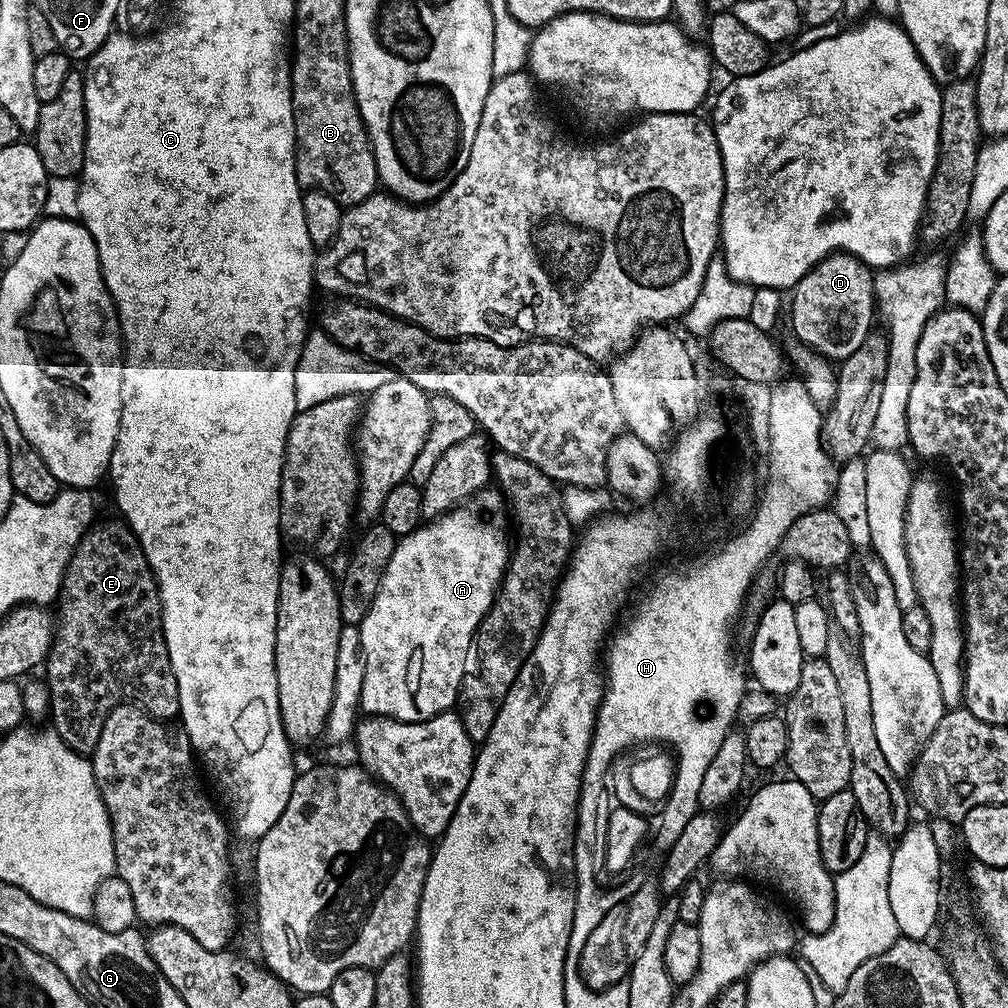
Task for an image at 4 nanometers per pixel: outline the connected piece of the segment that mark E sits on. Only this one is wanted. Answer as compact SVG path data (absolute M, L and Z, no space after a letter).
M119 519L108 520L105 524L97 523L89 527L84 533L76 549L72 551L72 557L68 567L64 569L64 580L60 583L60 595L58 605L60 609L54 612L54 631L52 634L52 645L48 651L46 669L48 668L48 689L47 698L50 709L51 727L70 746L70 750L81 754L90 754L98 746L98 738L102 734L102 726L106 726L106 718L119 706L135 702L141 705L145 712L149 712L156 720L172 722L179 717L180 703L178 702L178 682L174 678L174 670L170 666L170 654L166 650L166 638L164 637L164 616L160 613L160 587L156 584L156 578L152 574L152 567L146 562L142 546L138 538L127 524Z

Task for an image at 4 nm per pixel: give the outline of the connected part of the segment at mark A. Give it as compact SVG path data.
M488 486L477 492L471 500L465 500L463 504L451 508L443 516L421 523L419 528L397 539L396 549L390 558L390 566L386 566L386 574L382 574L382 582L374 598L374 606L370 606L370 614L366 614L366 618L358 625L366 662L366 678L362 678L360 707L368 716L388 716L392 720L418 724L421 720L429 720L431 716L439 716L441 712L449 711L457 703L460 683L463 682L464 674L470 668L470 653L474 648L476 632L480 629L480 623L483 622L486 613L492 609L492 603L496 601L496 593L500 590L500 583L504 580L504 571L508 568L510 532L508 536L507 530L504 529L507 524L509 527L505 497L495 487Z

